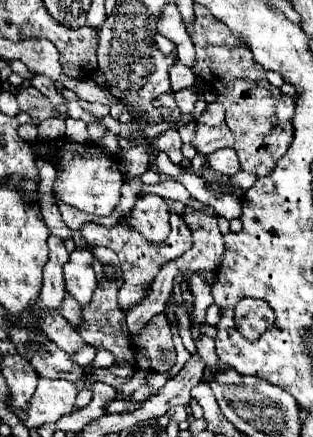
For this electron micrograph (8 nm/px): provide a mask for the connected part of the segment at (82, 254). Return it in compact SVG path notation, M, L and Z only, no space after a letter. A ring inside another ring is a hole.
M75 249L63 265L65 291L81 305L89 305L99 281L93 269L93 253L89 249Z

